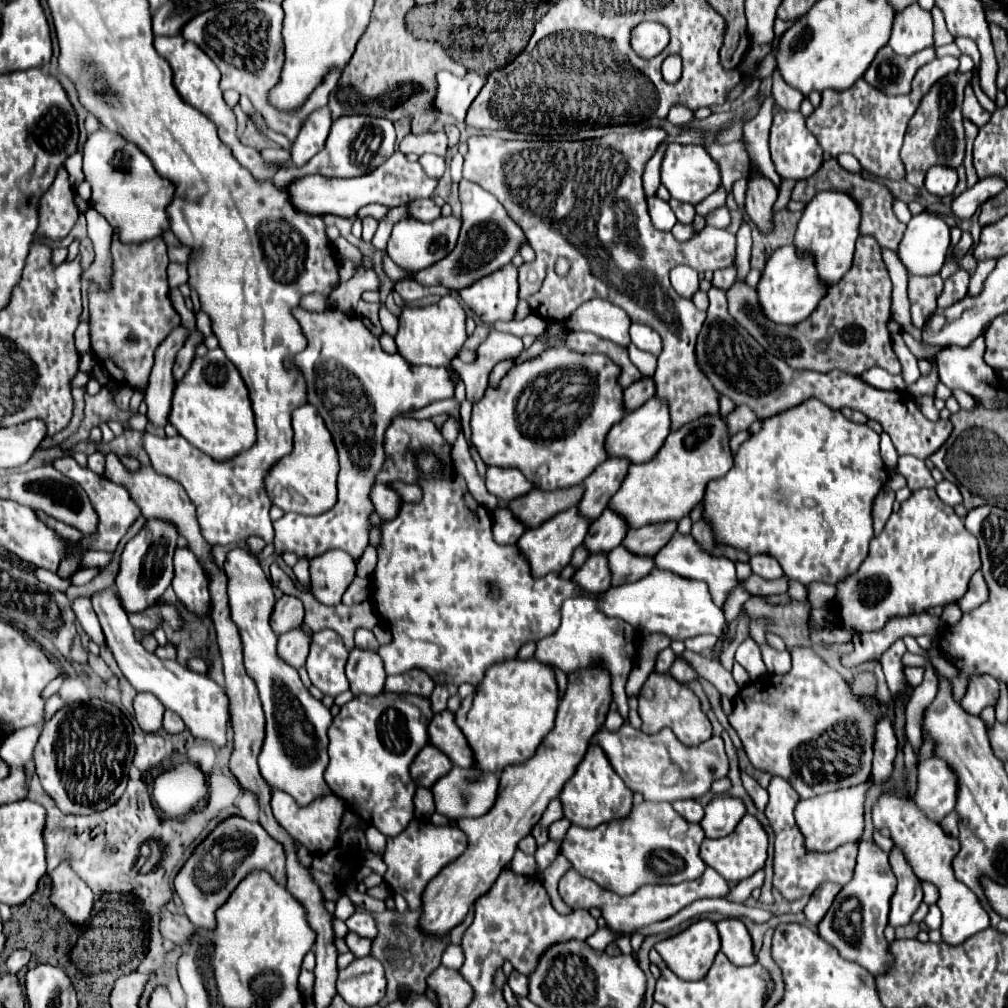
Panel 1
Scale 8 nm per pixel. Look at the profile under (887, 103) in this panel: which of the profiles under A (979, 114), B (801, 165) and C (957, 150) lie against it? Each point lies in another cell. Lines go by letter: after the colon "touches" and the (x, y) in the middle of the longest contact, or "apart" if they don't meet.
A: apart
B: touches (813, 136)
C: touches (912, 116)

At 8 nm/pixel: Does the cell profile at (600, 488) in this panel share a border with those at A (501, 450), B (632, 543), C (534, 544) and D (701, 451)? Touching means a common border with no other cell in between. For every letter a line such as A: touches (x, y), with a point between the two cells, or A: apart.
A: touches (593, 470)
B: apart
C: touches (581, 515)
D: touches (618, 487)

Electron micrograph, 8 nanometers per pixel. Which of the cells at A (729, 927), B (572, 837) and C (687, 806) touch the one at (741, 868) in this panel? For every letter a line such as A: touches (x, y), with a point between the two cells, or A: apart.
A: apart
B: touches (700, 856)
C: apart

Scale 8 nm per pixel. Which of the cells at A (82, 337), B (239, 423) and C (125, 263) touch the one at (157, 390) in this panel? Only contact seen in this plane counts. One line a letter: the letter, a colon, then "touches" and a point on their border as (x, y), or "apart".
A: apart
B: touches (171, 402)
C: touches (154, 357)

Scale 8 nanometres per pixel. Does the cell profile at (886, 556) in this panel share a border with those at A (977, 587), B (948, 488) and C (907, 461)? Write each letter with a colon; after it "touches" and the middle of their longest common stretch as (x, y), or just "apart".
A: touches (968, 584)
B: touches (941, 499)
C: touches (922, 488)

